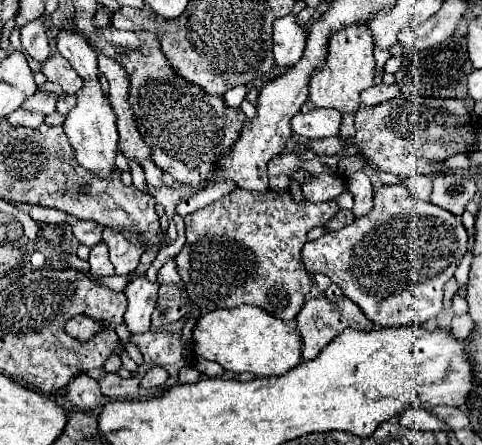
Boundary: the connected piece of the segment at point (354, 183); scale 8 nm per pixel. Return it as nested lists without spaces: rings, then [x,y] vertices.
[[[356,171],[356,173],[352,173],[348,177],[346,185],[348,185],[348,191],[354,197],[354,209],[352,209],[352,213],[356,217],[366,215],[372,209],[372,195],[374,195],[370,179],[364,175],[364,171]]]

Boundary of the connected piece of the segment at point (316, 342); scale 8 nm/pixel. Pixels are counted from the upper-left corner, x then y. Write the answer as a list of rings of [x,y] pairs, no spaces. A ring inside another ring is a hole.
[[[318,297],[318,299],[308,299],[302,307],[302,311],[296,315],[296,321],[298,321],[298,331],[302,335],[302,359],[304,361],[310,361],[314,357],[320,355],[320,351],[330,343],[334,341],[344,329],[352,327],[352,329],[358,329],[358,331],[370,331],[372,329],[372,323],[370,319],[366,319],[360,311],[358,305],[354,305],[350,299],[342,297],[338,301],[328,301],[326,297]]]

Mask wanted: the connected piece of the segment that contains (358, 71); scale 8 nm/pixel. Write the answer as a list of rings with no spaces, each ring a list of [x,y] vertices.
[[[370,19],[362,23],[354,23],[330,35],[328,39],[328,53],[322,63],[310,75],[310,101],[316,107],[332,107],[342,113],[358,111],[360,107],[360,91],[368,89],[374,79],[374,33],[370,29]]]

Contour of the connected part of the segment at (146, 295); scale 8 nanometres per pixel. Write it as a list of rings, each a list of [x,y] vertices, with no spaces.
[[[134,277],[124,293],[128,297],[124,325],[132,335],[146,333],[146,329],[150,327],[150,315],[156,307],[158,285],[150,283],[146,277]]]

